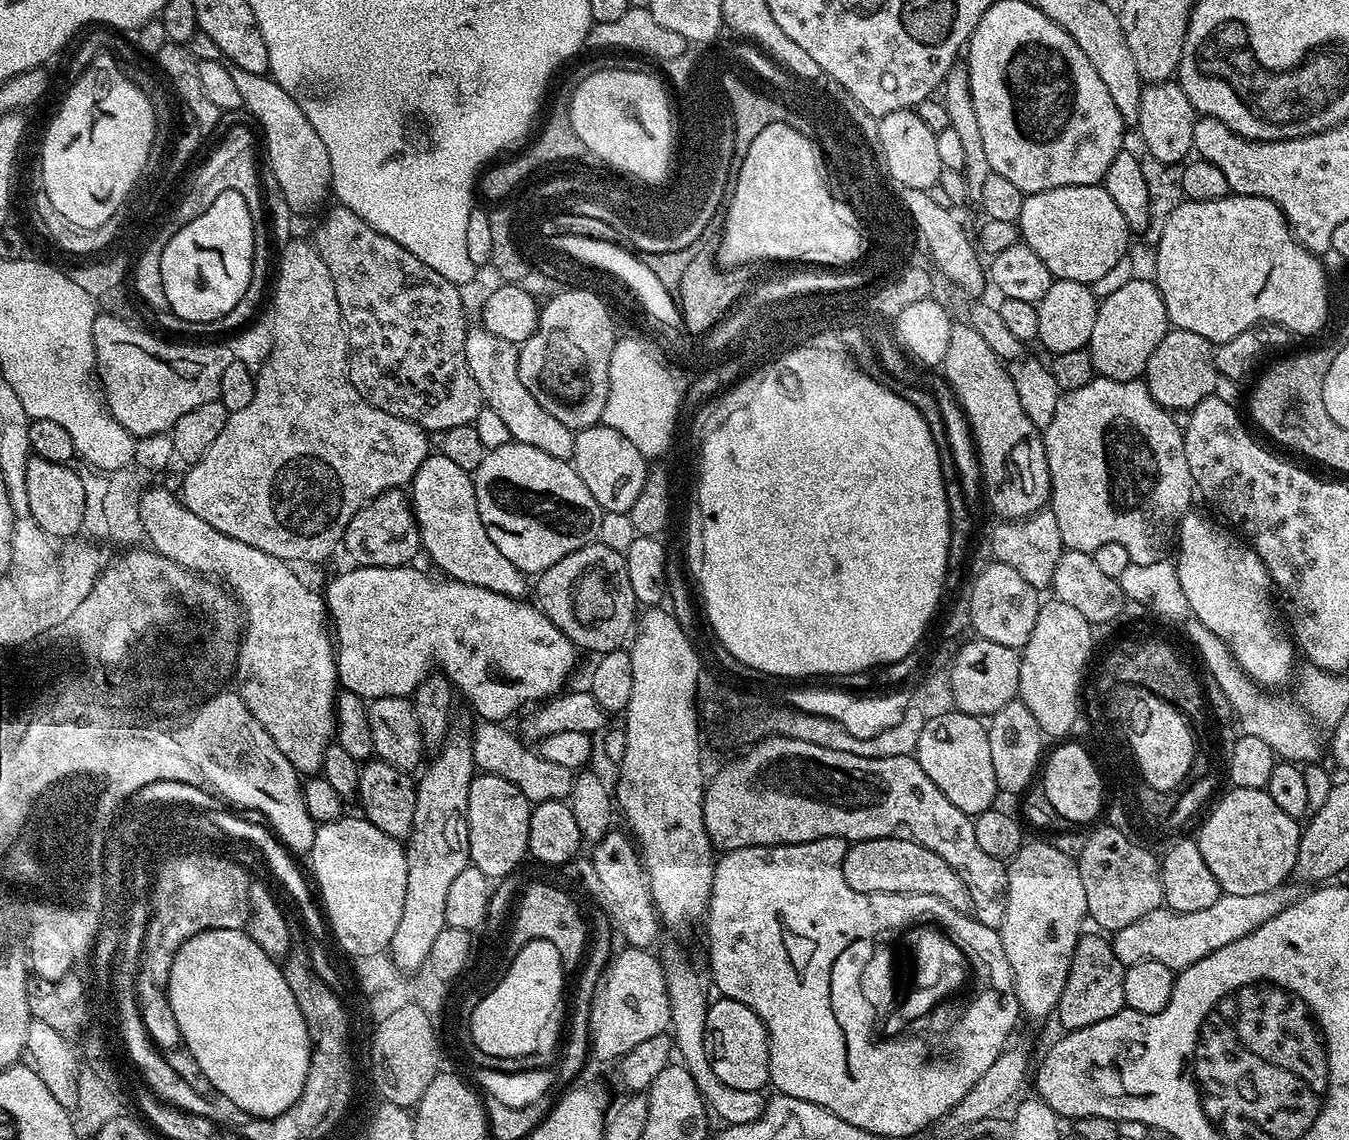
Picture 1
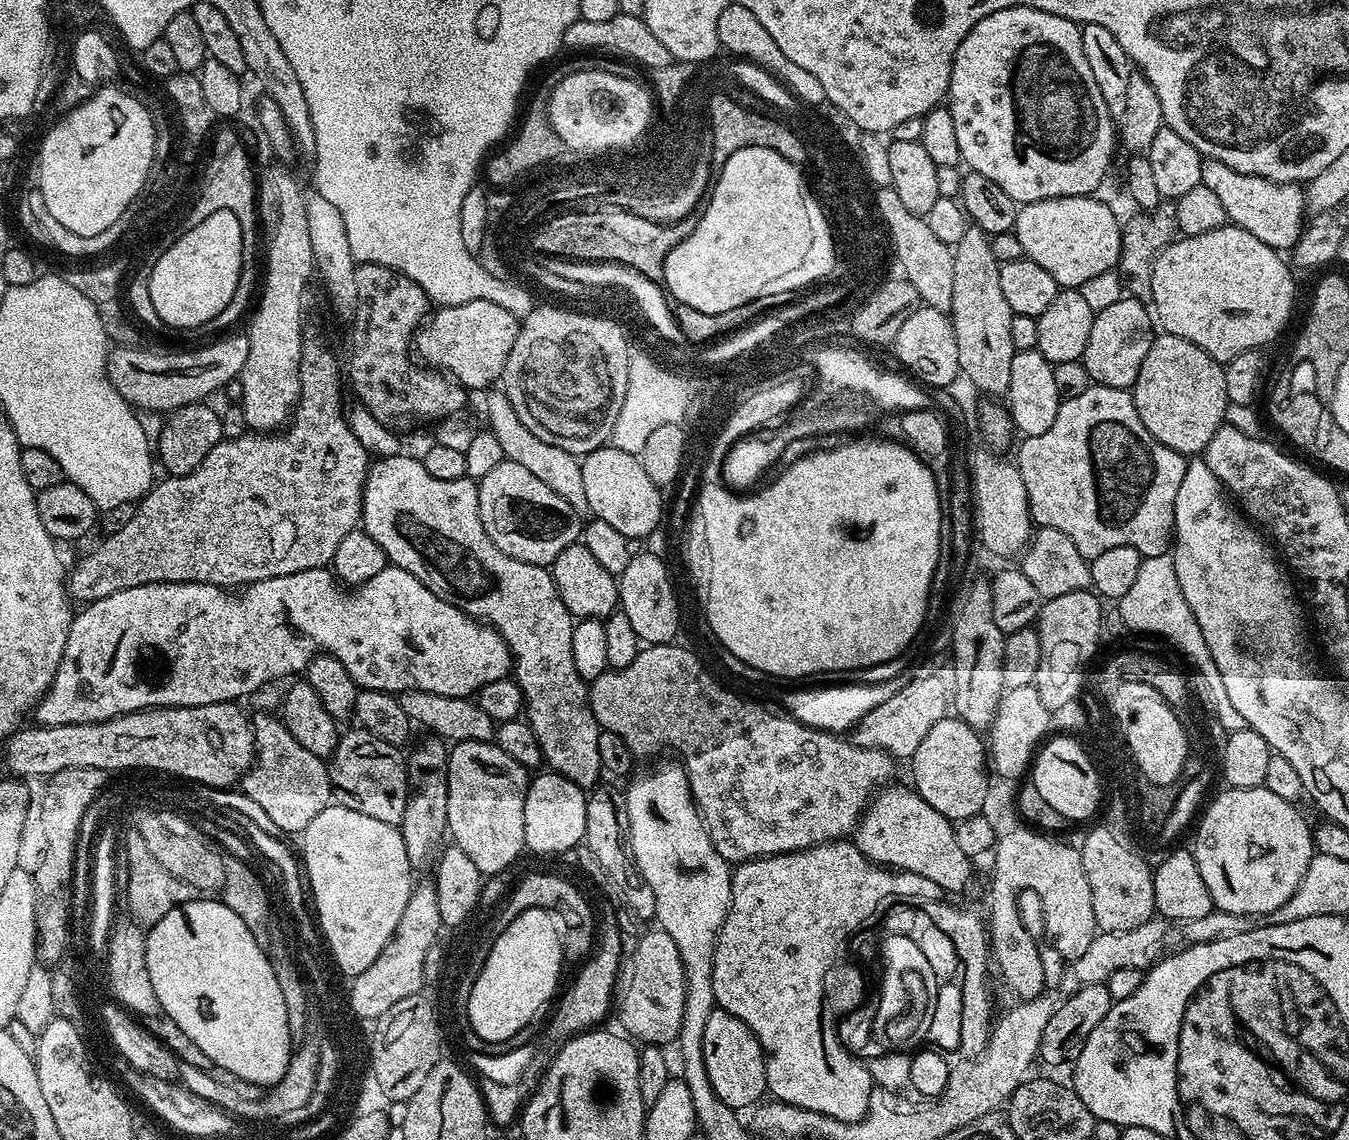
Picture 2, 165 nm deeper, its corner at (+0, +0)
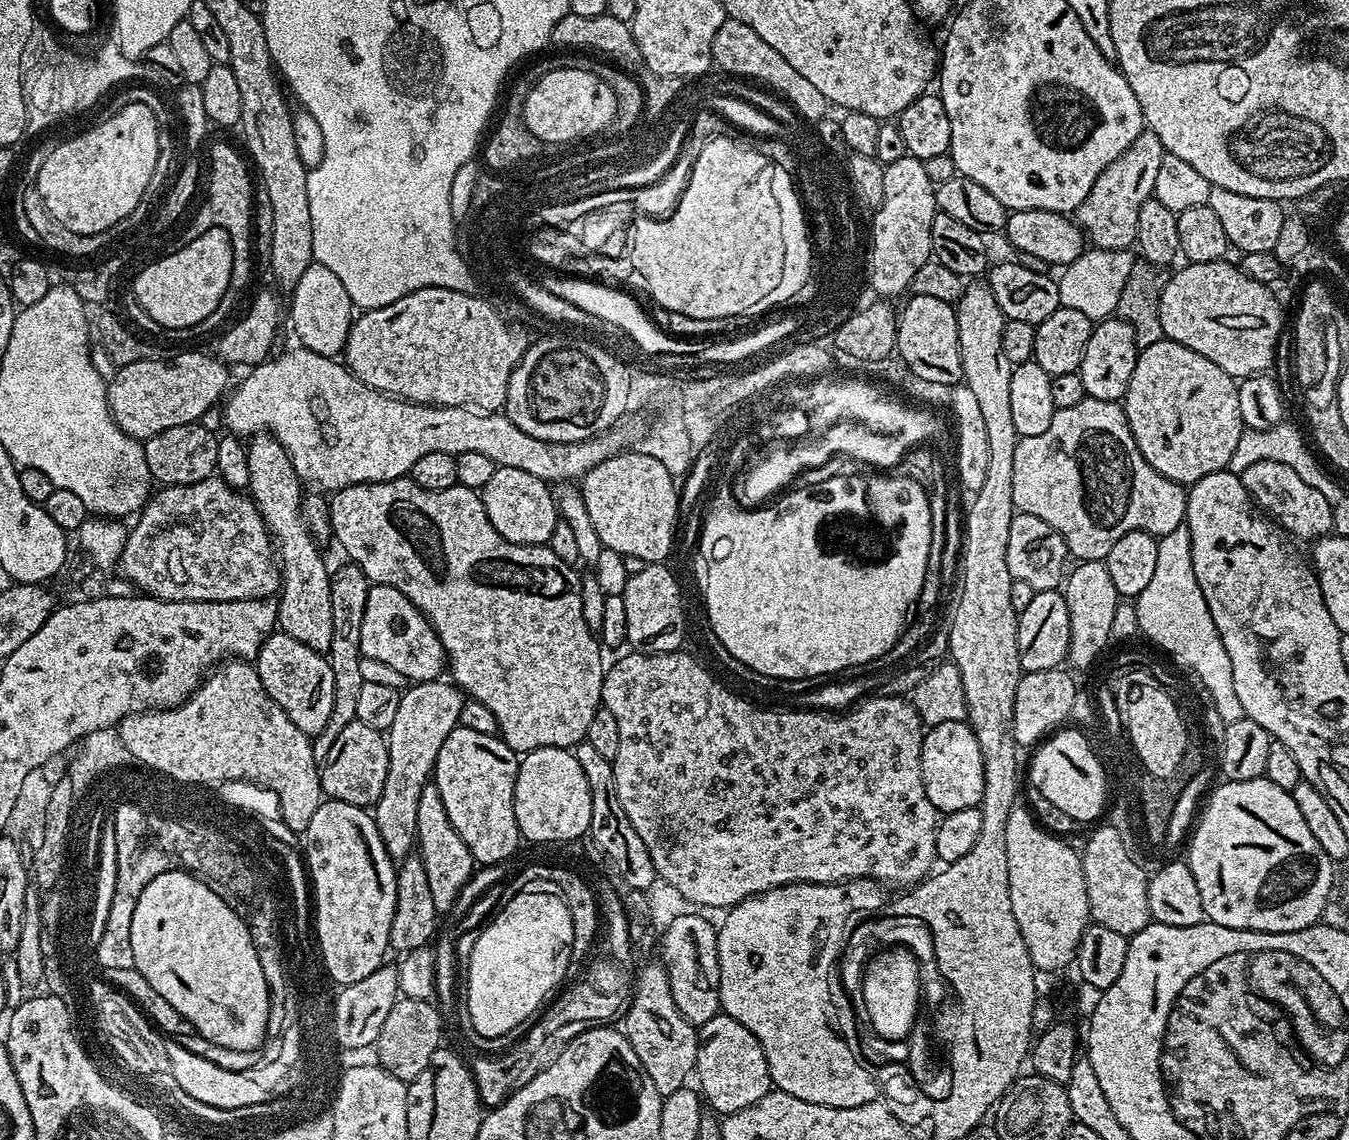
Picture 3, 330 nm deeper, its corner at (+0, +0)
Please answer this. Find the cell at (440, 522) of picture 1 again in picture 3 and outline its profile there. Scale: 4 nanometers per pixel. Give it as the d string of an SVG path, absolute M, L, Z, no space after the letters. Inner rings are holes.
M401 478L399 480L391 480L385 484L355 484L349 488L343 488L341 492L333 492L330 496L330 503L328 505L328 520L330 523L330 532L336 540L340 543L340 548L345 552L347 559L351 563L356 564L362 570L362 574L366 574L366 578L372 584L385 584L386 586L394 586L394 590L398 590L402 594L406 594L406 598L410 598L410 602L414 602L414 606L419 612L424 613L428 617L432 628L438 634L438 638L442 642L444 647L444 654L447 663L450 665L450 672L452 668L451 679L455 681L460 688L471 699L477 700L478 703L486 706L487 709L494 712L495 718L497 718L497 724L499 727L499 737L508 743L517 754L523 754L526 752L533 752L539 748L566 748L569 750L575 749L576 745L581 743L585 739L587 734L587 727L590 726L590 722L593 721L593 717L596 711L602 707L602 701L600 695L602 694L602 682L604 681L604 673L606 671L606 659L604 660L605 653L602 651L602 645L599 639L594 635L594 632L588 628L586 620L582 614L582 586L580 585L581 573L575 572L573 565L567 560L558 558L558 554L554 554L554 550L542 544L515 544L510 542L506 538L502 538L502 534L498 534L498 530L494 530L494 526L490 522L490 518L486 514L483 503L479 499L476 500L463 500L462 497L453 495L451 498L449 493L446 492L429 492L424 493L422 486L418 486L411 478Z

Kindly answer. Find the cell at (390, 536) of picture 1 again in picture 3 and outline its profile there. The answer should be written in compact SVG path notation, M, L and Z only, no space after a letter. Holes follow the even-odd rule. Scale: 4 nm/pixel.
M344 562L340 569L331 573L332 585L330 586L330 606L334 610L334 638L330 644L330 650L326 657L333 668L334 674L334 702L330 713L330 720L325 729L318 735L311 737L314 758L317 762L323 762L326 754L330 754L330 746L342 734L346 726L356 719L358 694L361 693L364 679L362 678L362 622L366 618L366 598L370 581L366 574L356 564Z

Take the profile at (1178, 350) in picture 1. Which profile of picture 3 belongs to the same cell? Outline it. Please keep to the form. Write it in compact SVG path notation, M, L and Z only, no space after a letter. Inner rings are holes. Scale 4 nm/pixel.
M1165 338L1154 342L1154 346L1139 349L1122 407L1134 434L1134 442L1138 442L1138 450L1142 450L1142 458L1146 458L1158 474L1185 486L1198 482L1198 478L1206 478L1206 474L1225 471L1230 454L1234 454L1238 438L1245 430L1238 410L1236 386L1237 381L1226 374L1222 366L1214 366L1210 358L1202 358L1198 350L1190 350L1190 346L1182 346L1182 342Z

